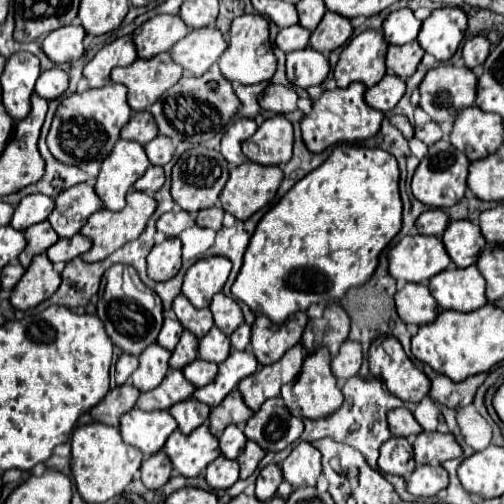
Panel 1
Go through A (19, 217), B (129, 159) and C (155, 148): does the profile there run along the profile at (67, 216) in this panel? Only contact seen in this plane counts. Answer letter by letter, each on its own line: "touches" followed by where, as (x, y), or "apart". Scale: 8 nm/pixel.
A: touches (53, 209)
B: touches (97, 196)
C: apart

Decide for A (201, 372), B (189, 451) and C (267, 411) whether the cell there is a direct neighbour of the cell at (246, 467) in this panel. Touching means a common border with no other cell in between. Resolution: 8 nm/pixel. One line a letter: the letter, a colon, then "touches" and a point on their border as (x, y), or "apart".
A: apart
B: apart
C: touches (257, 444)

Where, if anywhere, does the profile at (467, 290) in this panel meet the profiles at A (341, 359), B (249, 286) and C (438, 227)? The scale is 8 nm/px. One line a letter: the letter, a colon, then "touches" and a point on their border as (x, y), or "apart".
A: apart
B: apart
C: apart

